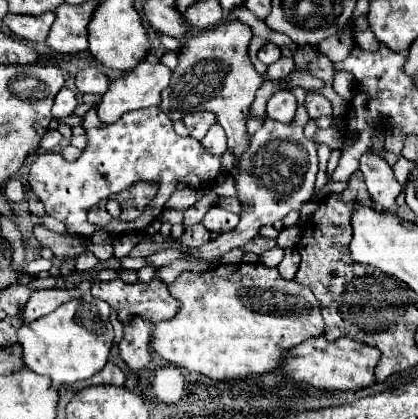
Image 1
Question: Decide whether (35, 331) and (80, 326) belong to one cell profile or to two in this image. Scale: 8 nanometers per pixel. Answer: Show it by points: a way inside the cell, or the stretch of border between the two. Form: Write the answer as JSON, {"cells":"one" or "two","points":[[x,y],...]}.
{"cells":"one","points":[[58,332]]}

